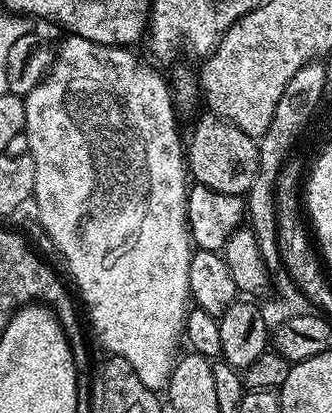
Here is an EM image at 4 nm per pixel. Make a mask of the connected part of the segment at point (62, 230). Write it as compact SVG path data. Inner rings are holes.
M74 34L66 37L67 38L63 41L62 46L57 46L54 64L50 66L48 74L46 74L43 80L24 97L27 111L25 135L28 139L28 147L30 148L28 155L32 158L32 160L34 160L34 166L36 167L36 179L34 180L32 205L35 205L35 207L38 208L38 221L42 224L43 231L50 236L51 243L58 248L59 253L62 255L63 259L66 260L66 267L70 271L79 289L77 289L77 292L80 294L81 304L84 306L84 309L84 304L86 304L86 309L90 312L90 321L88 317L89 328L92 330L92 333L92 328L94 328L94 333L98 336L99 343L107 349L105 352L115 357L128 359L128 363L132 363L132 371L136 371L136 375L139 379L141 379L141 381L143 381L144 387L148 387L155 391L162 391L165 390L166 385L170 381L170 376L174 370L174 362L177 361L180 356L180 348L178 349L178 344L181 346L184 341L188 302L191 300L190 288L188 287L188 263L190 262L190 254L192 252L192 242L190 239L190 226L186 223L186 194L188 192L187 154L184 152L183 134L178 134L178 121L174 118L174 113L176 114L176 106L174 104L172 90L165 76L162 78L152 66L145 65L145 63L142 62L136 54L134 54L134 51L131 51L129 48L121 45L101 45L100 43L96 43L94 40L84 39L82 36L76 36Z

